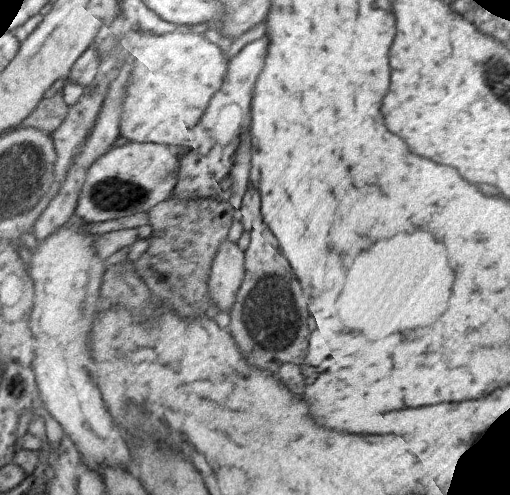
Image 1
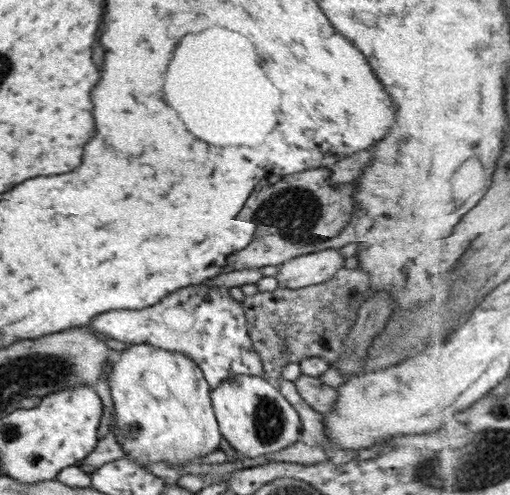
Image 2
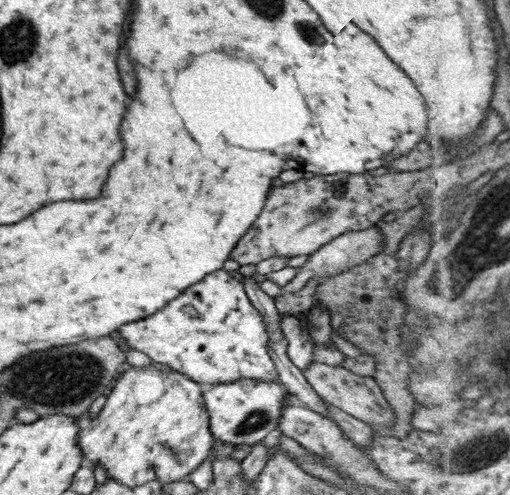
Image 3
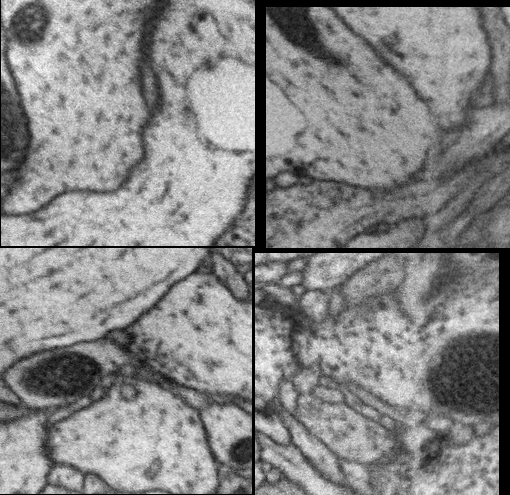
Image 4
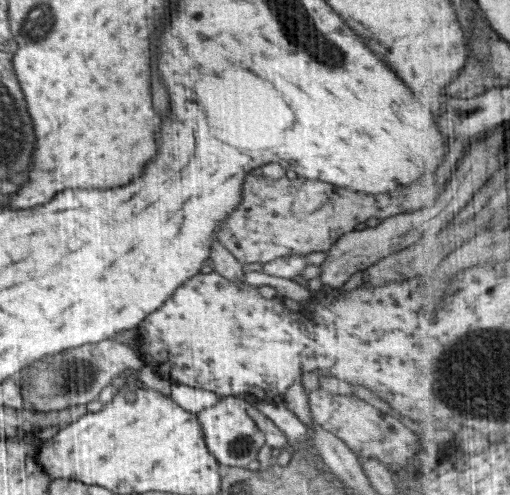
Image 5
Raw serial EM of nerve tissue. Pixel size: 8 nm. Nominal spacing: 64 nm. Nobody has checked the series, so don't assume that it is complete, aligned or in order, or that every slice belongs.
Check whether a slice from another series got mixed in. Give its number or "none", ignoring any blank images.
none

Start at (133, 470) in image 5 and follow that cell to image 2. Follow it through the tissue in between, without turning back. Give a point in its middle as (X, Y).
(164, 407)

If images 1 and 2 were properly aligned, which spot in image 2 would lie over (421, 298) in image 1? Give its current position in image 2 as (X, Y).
(220, 57)

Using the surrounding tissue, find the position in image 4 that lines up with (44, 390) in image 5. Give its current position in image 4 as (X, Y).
(39, 386)

